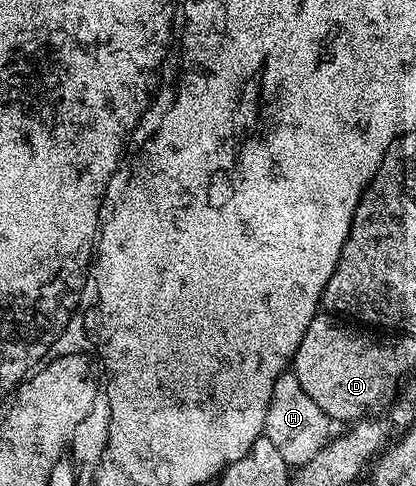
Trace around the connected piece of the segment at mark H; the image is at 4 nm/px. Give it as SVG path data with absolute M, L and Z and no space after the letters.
M294 372L283 373L273 384L273 396L265 416L263 433L281 451L288 468L309 464L309 460L313 460L313 456L317 456L317 452L321 452L321 448L325 448L325 444L331 441L331 426L333 427L332 419L321 412L317 404L313 404L313 399L305 393L305 388L301 388L301 380L297 380Z

